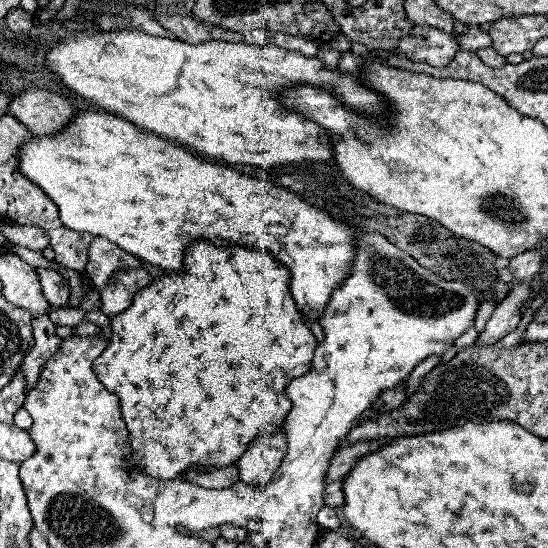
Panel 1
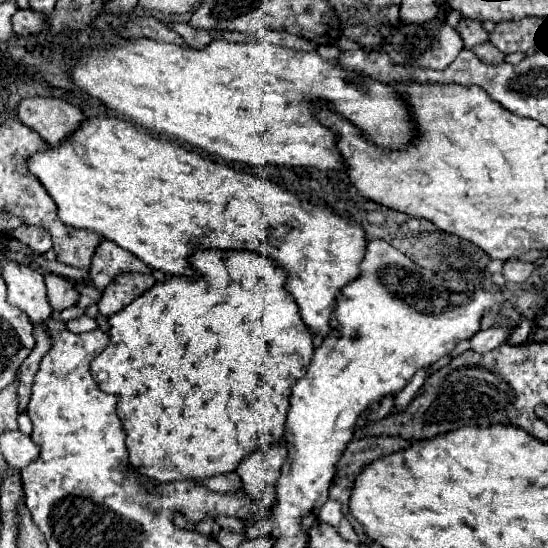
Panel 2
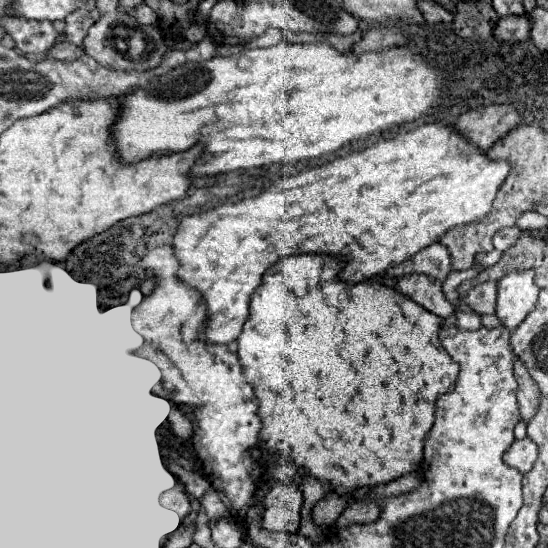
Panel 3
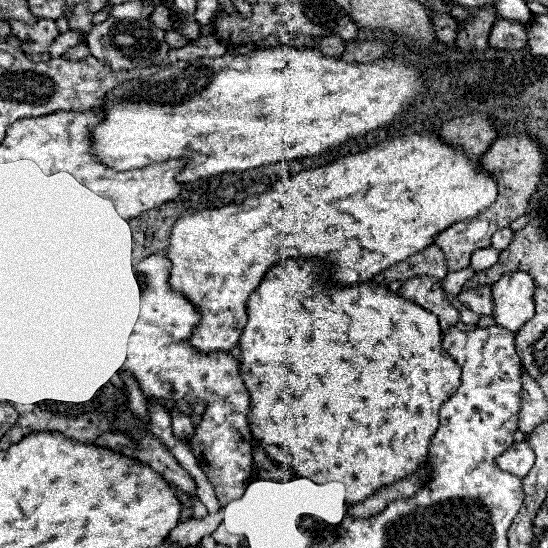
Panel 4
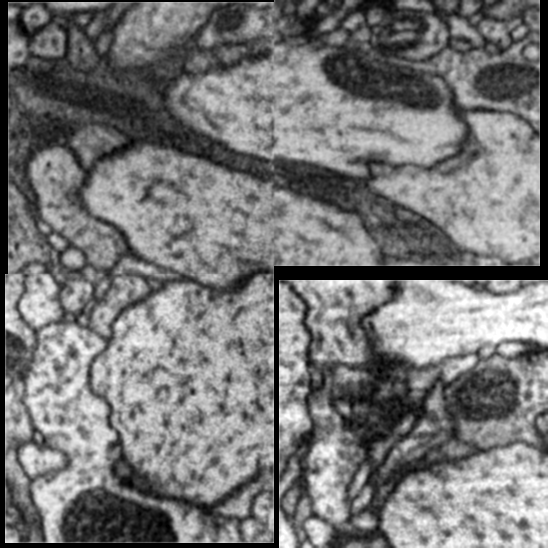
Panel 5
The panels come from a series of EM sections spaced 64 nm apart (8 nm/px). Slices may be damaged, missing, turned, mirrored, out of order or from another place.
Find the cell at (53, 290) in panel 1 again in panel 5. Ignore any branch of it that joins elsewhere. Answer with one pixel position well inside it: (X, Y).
(78, 292)

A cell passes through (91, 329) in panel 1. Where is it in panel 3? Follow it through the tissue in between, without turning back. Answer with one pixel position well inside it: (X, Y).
(467, 321)

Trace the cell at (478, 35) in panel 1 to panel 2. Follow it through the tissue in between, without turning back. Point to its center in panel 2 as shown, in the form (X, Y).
(471, 31)

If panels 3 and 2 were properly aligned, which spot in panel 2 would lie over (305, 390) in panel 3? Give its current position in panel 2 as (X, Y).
(242, 390)

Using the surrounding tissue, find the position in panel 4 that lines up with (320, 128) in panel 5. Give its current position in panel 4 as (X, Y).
(218, 136)

